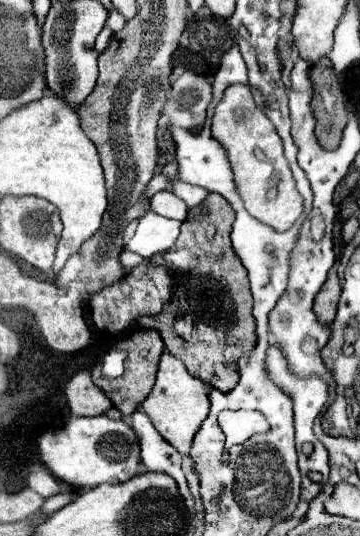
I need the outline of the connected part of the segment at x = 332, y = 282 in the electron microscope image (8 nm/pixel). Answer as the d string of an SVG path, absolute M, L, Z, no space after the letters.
M333 268L327 276L327 282L323 284L323 288L319 290L319 294L315 296L315 316L319 316L321 324L331 324L335 314L337 314L337 304L339 304L339 296L341 296L341 282L337 278L337 268Z

